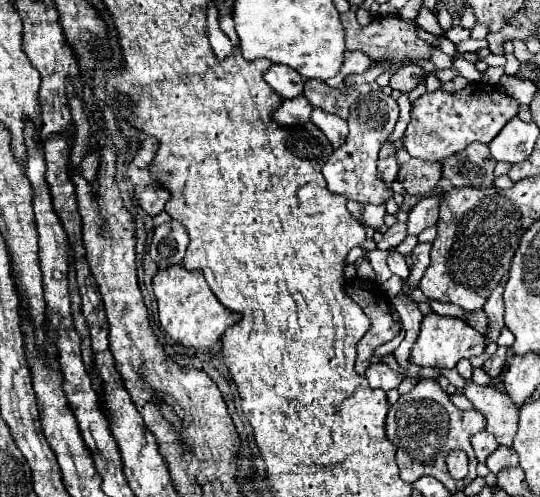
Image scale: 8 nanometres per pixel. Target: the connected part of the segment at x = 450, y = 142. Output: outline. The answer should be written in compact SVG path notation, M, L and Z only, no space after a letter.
M467 84L459 92L435 90L419 96L411 106L411 120L403 134L403 148L421 160L443 162L445 158L463 152L471 142L489 144L499 130L517 116L519 102L515 98L499 92L491 84Z

